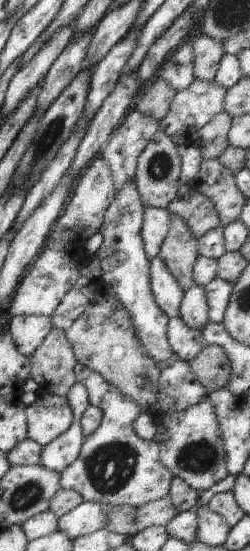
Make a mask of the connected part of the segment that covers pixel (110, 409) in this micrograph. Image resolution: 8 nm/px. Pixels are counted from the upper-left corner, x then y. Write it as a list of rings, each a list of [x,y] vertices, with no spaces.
[[[77,363],[74,368],[77,383],[87,389],[89,402],[103,412],[103,420],[91,436],[84,438],[79,458],[66,466],[60,474],[60,488],[75,490],[85,502],[100,505],[129,505],[139,508],[169,494],[170,482],[174,477],[159,460],[159,445],[143,440],[133,428],[135,420],[143,410],[109,384],[98,372]]]

